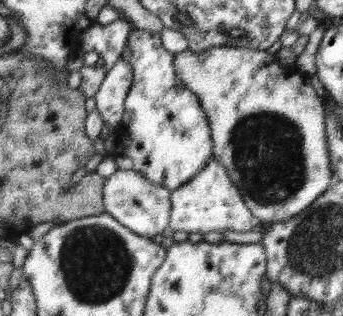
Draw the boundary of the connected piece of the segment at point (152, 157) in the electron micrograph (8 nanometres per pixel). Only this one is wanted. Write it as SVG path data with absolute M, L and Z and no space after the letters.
M133 29L122 59L131 65L133 85L124 100L116 148L110 155L118 170L136 170L149 182L175 190L214 156L207 115L197 95L178 80L174 56L163 48L160 33Z

